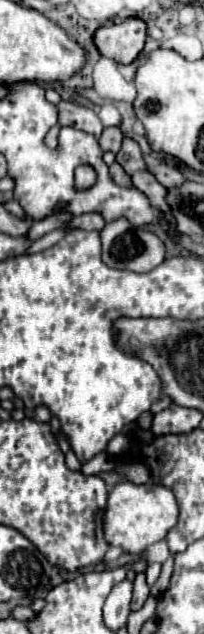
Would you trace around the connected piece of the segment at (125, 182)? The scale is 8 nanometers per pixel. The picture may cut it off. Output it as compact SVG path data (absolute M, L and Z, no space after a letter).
M114 162L114 164L110 166L110 176L112 176L112 180L114 180L118 186L132 188L132 178L124 172L124 168L120 168L118 162Z

